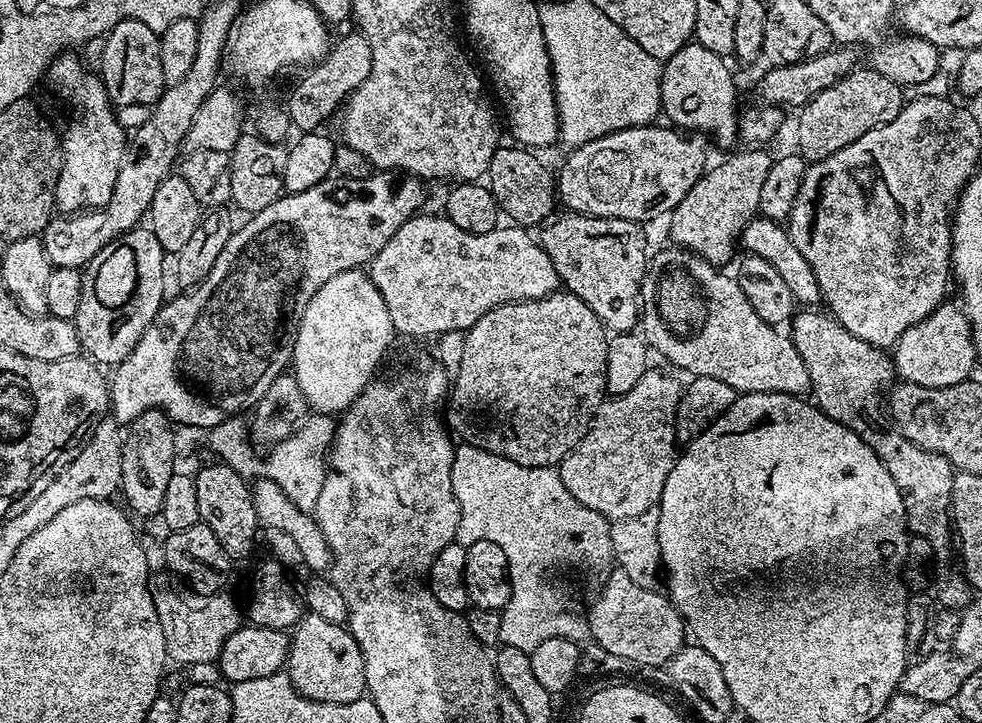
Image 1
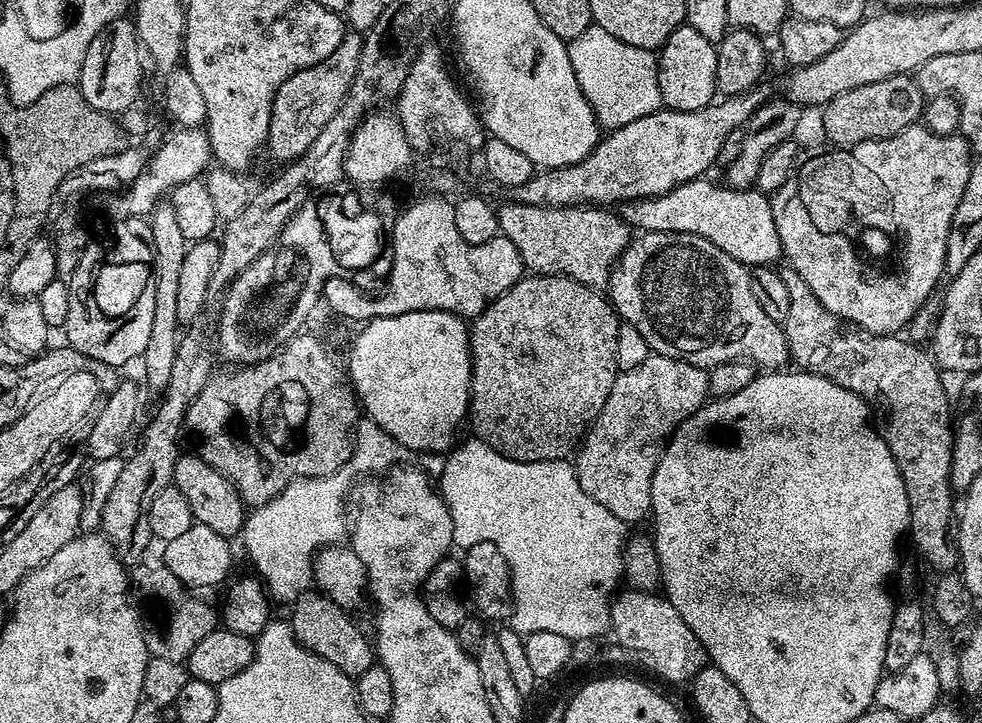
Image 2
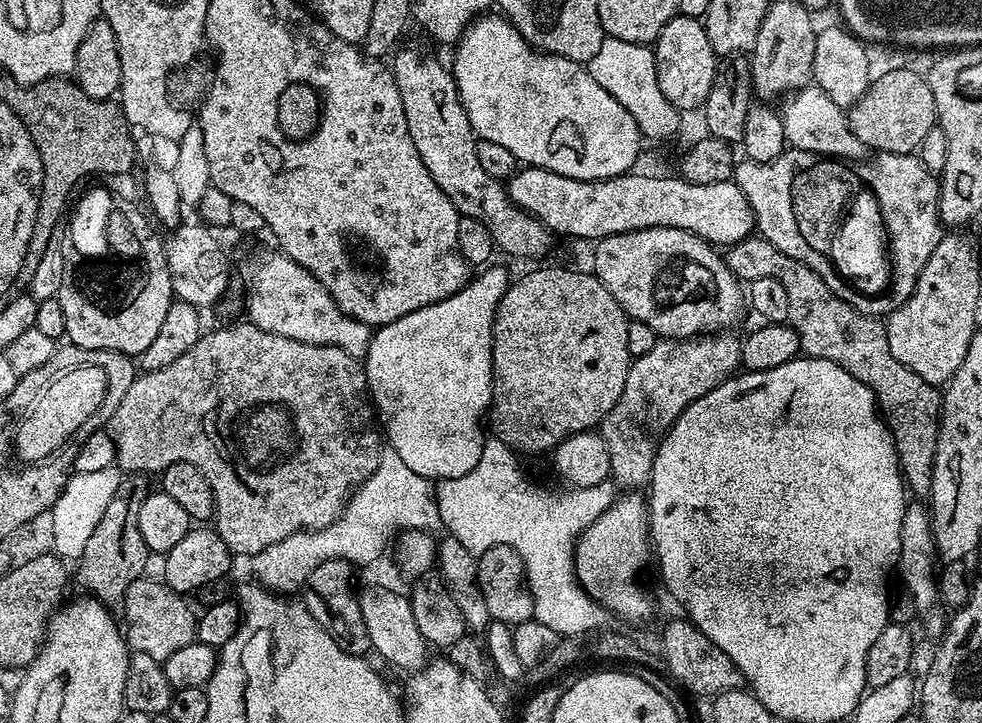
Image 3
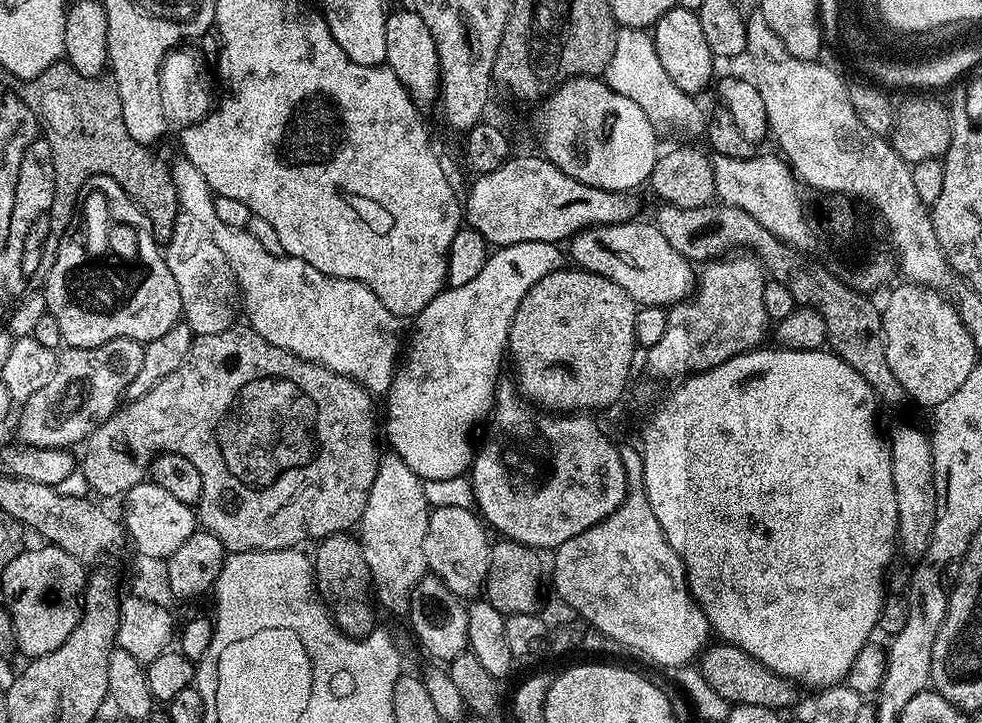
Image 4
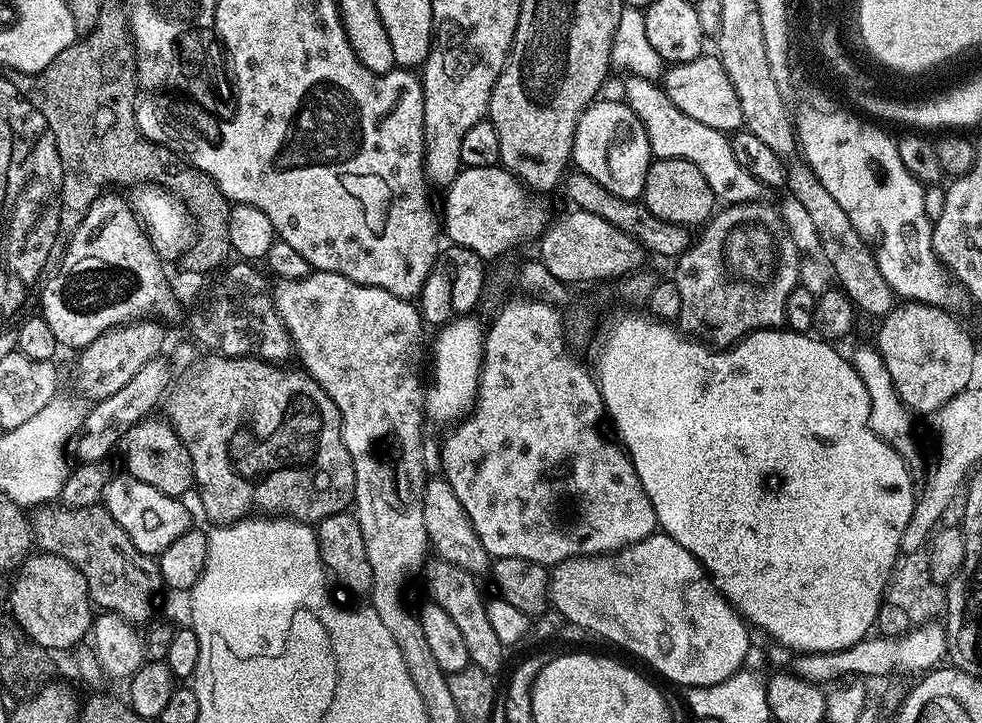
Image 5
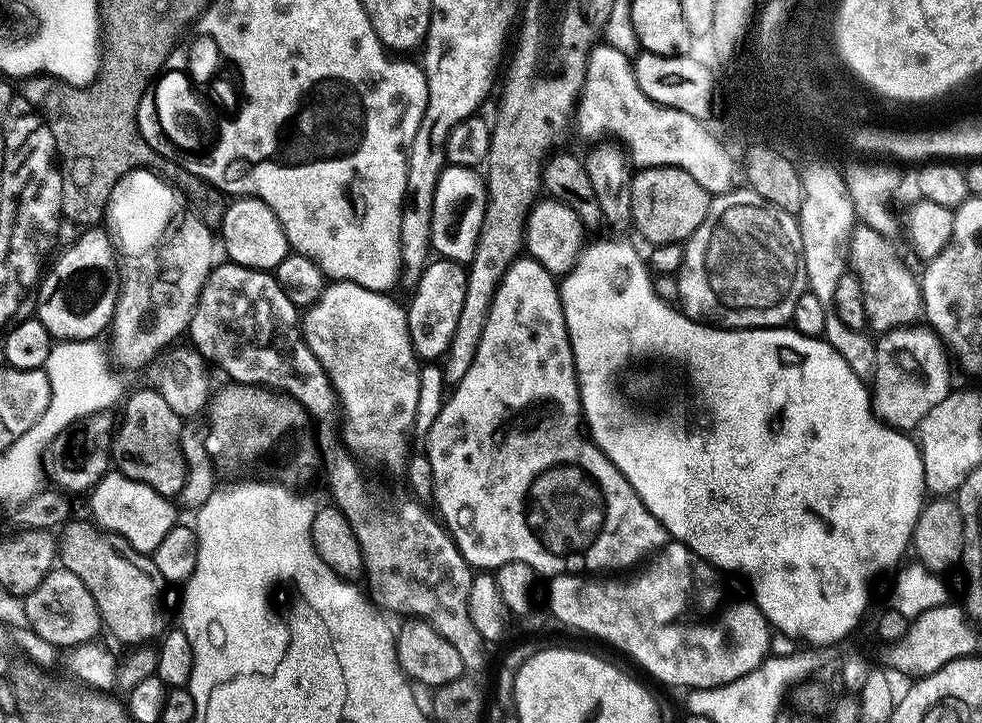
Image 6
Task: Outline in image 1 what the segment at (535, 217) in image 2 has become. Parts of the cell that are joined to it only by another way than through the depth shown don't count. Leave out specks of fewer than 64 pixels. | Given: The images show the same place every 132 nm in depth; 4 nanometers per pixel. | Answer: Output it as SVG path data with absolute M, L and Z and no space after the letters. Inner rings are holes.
M564 214L557 224L548 222L543 225L544 233L538 236L539 244L544 247L550 262L554 262L554 270L560 275L561 285L567 291L573 292L604 324L605 329L612 334L628 334L642 320L642 291L640 283L650 272L650 252L644 241L644 232L635 220L622 218L606 218L605 216L581 216L579 214Z

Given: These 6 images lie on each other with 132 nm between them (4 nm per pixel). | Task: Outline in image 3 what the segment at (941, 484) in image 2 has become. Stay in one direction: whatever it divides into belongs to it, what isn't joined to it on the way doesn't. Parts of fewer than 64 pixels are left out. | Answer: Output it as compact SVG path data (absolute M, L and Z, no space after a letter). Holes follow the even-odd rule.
M759 234L747 236L745 240L739 240L737 244L731 245L727 249L726 259L730 270L737 278L755 278L757 276L773 276L782 282L782 287L786 290L786 298L790 301L790 314L787 323L791 324L793 330L800 339L800 351L803 355L813 356L826 362L834 362L834 366L842 366L846 374L854 374L858 382L862 382L876 395L876 402L883 419L888 425L888 431L892 434L892 441L896 447L896 453L900 459L900 474L909 493L913 497L928 498L932 494L932 471L934 470L934 458L936 457L936 447L938 446L938 434L940 433L940 409L942 407L942 392L937 385L926 382L914 374L894 354L890 354L890 342L888 341L888 329L877 317L862 314L854 306L850 306L810 266L782 254L778 246L774 246L770 241L765 240Z

